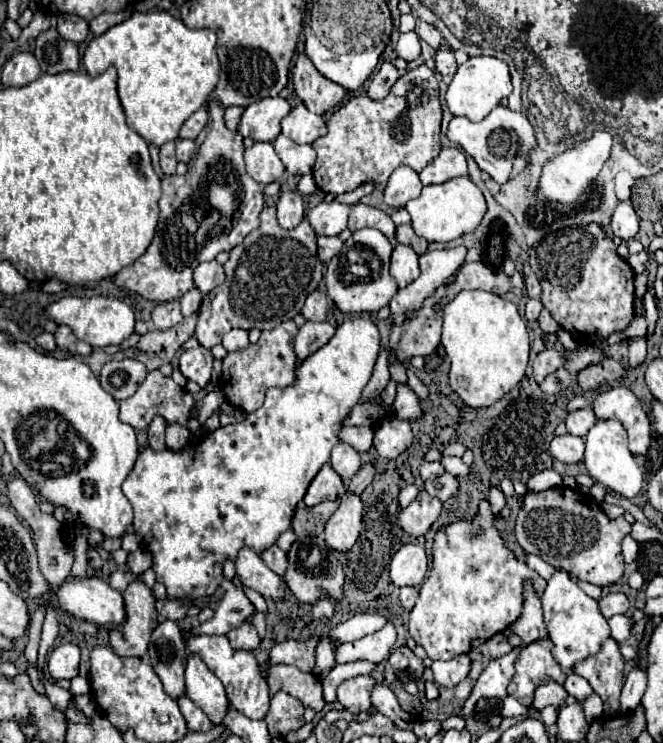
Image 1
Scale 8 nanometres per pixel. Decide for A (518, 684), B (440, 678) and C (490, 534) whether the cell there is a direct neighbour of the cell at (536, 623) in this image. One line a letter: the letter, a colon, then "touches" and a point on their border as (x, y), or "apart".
A: touches (535, 641)
B: apart
C: touches (522, 597)

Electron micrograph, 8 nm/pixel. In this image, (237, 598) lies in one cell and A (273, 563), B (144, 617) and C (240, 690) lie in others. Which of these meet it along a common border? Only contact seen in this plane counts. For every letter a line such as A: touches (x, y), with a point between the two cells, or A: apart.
A: apart
B: apart
C: touches (204, 634)

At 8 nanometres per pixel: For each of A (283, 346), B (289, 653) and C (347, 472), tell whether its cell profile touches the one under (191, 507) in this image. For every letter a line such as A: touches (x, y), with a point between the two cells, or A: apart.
A: touches (271, 388)
B: apart
C: touches (331, 452)

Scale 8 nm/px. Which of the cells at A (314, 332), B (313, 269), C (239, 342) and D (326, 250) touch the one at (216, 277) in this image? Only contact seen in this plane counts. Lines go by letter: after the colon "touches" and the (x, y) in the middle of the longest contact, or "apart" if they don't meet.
A: apart
B: touches (220, 283)
C: apart
D: apart

